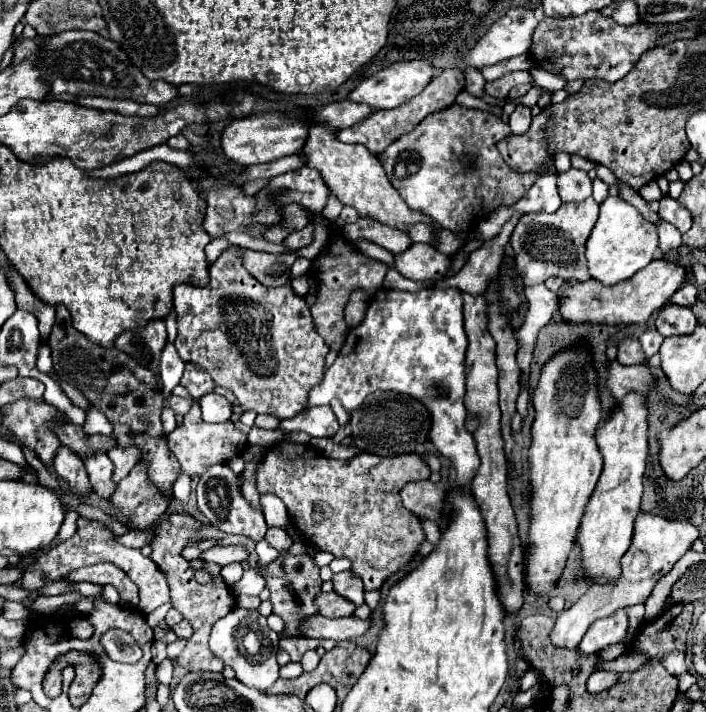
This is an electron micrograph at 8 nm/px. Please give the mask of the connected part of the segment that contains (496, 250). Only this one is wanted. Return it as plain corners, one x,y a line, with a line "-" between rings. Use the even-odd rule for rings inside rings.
520,214
512,216
496,238
492,238
490,242
482,244
476,252
472,252
468,256
466,264
462,266
462,270
452,278
442,280
442,284
450,286
450,288
460,288
460,290
466,290
472,294
482,294
488,288
490,280
494,280
498,274
500,260
504,256
504,246
508,244
518,218
520,218

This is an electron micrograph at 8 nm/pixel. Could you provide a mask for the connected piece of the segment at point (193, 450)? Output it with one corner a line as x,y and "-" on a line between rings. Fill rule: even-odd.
196,402
192,404
192,410
184,416
184,424
182,428
176,428
170,436
168,436
168,448
174,452
174,456
178,458
178,462
182,464
182,472
186,472
188,476
200,476
204,474
210,466
214,464
224,464
228,462
232,456
242,454
246,448
246,434
242,434
240,430
234,428
232,422
224,422
224,424
206,424
200,418
200,406
196,406

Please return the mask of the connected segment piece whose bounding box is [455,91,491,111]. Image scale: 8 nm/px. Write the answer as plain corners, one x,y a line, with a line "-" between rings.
466,91
459,93
456,97
455,102
459,105
482,111
489,111
491,108
491,106
487,104
483,99
473,97

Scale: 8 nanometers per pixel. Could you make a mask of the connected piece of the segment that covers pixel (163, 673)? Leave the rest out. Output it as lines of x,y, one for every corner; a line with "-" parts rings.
162,660
162,662
158,664
158,680
160,680
160,684
168,686
170,680
172,680
172,672
174,672
172,662
170,662
170,660

